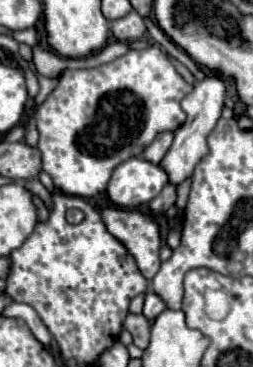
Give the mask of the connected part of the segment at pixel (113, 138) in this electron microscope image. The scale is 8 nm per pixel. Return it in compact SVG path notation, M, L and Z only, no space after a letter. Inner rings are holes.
M158 45L134 49L124 57L118 57L94 69L64 71L58 87L36 109L42 169L52 177L56 189L60 189L66 195L90 199L106 191L108 181L120 163L132 157L140 157L158 133L176 131L186 121L186 113L182 111L180 101L188 93L190 85L176 73L174 65L168 61L168 57L160 51Z

